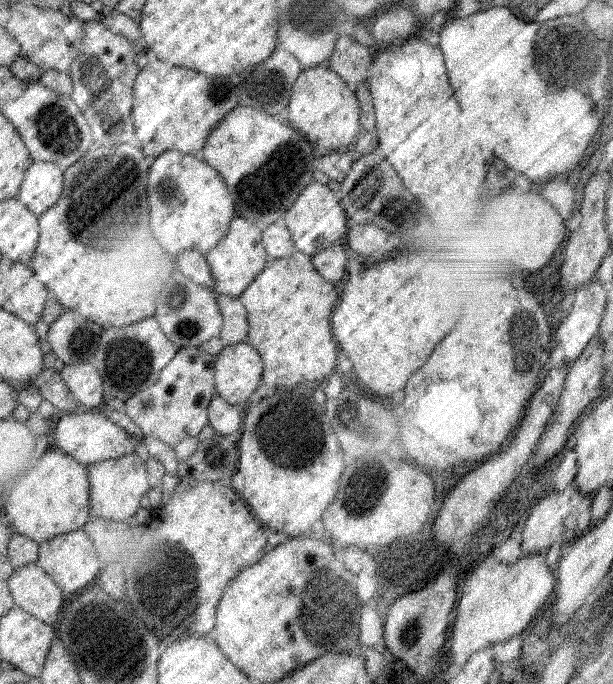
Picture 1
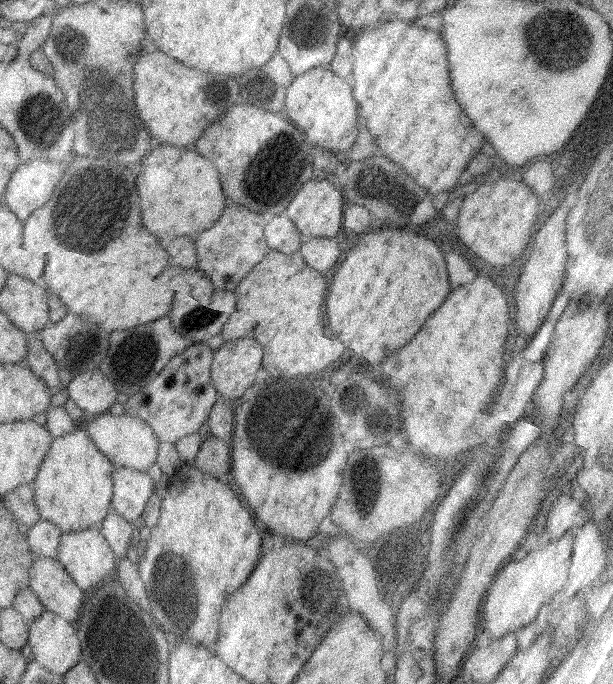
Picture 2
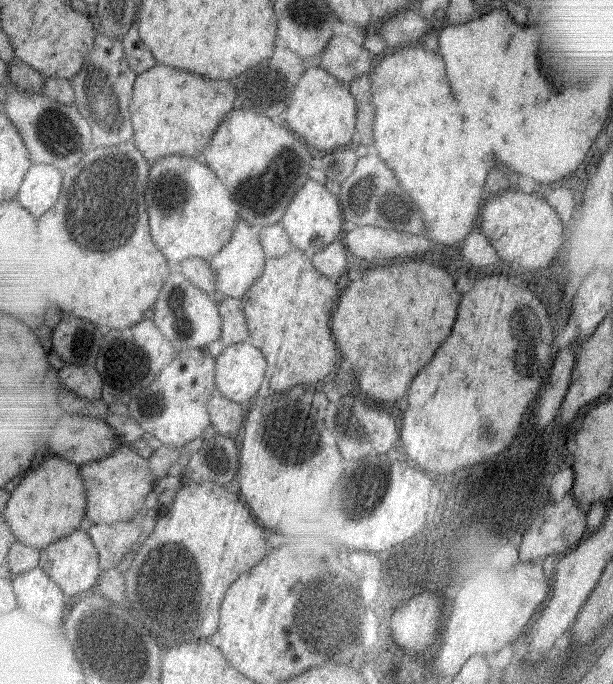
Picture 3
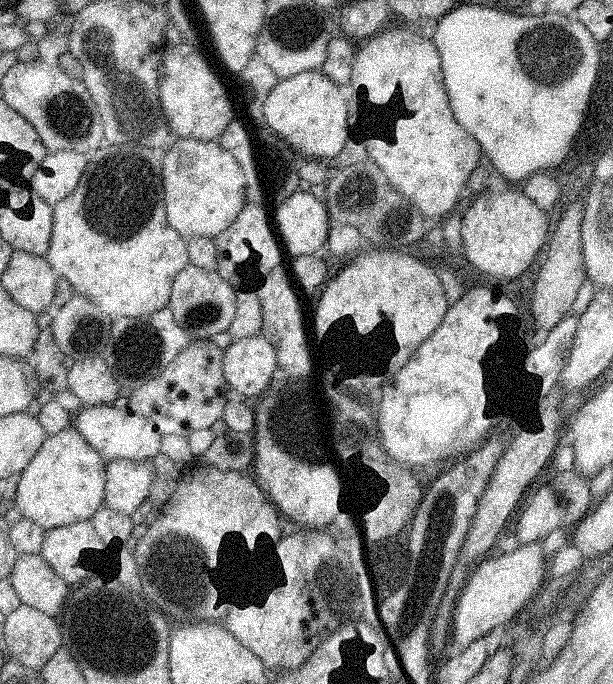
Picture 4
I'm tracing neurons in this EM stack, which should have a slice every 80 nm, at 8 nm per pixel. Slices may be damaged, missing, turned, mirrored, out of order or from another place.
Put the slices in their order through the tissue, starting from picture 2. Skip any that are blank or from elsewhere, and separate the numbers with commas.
2, 4, 1, 3

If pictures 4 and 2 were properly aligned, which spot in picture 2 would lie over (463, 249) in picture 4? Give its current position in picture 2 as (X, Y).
(464, 234)

